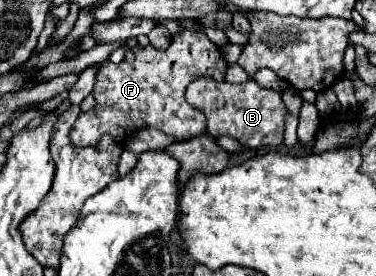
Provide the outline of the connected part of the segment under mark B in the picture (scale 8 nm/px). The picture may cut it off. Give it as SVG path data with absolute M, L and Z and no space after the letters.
M200 77L188 85L186 101L192 107L204 111L208 119L208 133L214 137L230 135L238 139L242 145L248 145L252 149L266 147L266 145L276 147L284 141L286 107L282 103L282 95L274 89L260 87L254 79L234 85L228 81L216 81L212 77Z

